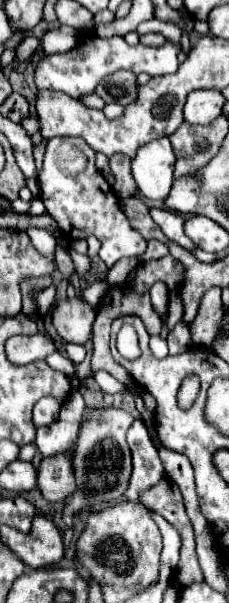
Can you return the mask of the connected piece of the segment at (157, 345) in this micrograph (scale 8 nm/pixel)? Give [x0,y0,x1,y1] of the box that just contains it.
[149,335,167,357]

